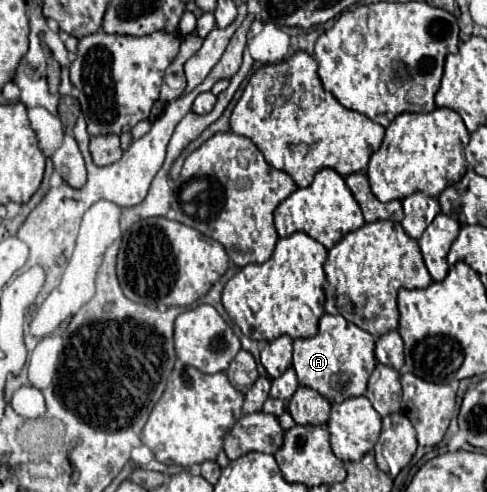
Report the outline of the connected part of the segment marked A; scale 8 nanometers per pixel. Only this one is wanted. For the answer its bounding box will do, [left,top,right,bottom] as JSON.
[293,313,377,403]

